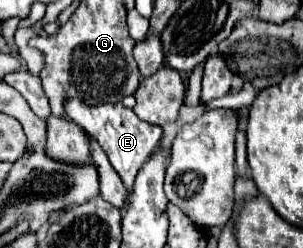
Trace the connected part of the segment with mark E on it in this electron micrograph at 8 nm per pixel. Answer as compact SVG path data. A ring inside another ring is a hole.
M69 99L67 101L67 115L79 127L83 127L87 131L87 135L91 135L93 139L97 139L97 143L103 147L103 151L107 153L113 169L119 173L119 177L123 179L123 183L127 187L125 207L129 207L131 185L135 181L135 175L141 171L143 163L147 159L151 159L151 155L161 147L161 135L163 135L161 127L141 121L133 113L133 109L125 107L123 103L105 103L105 105L99 105L99 107L83 107L81 101Z

